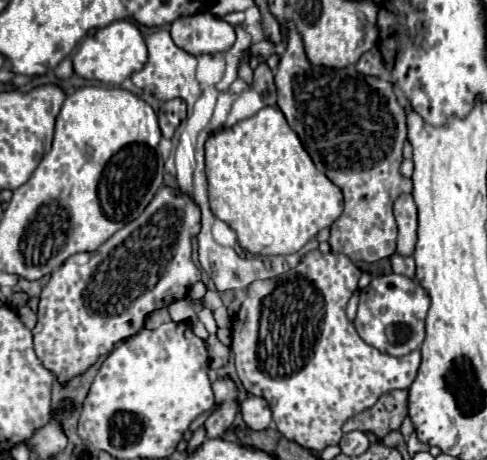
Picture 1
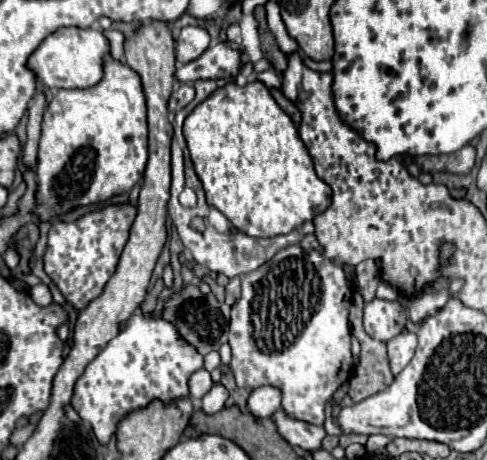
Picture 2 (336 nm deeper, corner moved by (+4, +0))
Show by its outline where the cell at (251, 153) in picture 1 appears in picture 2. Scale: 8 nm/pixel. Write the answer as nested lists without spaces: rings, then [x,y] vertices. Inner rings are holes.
[[[258,80],[248,82],[246,86],[228,82],[212,92],[186,116],[184,138],[208,204],[218,208],[234,228],[248,236],[270,238],[288,234],[330,206],[332,190],[316,176],[312,158],[300,140],[294,122],[286,112],[282,112],[270,90]]]

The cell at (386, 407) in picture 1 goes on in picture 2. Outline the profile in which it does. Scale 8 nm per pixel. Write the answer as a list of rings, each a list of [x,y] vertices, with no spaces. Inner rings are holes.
[[[354,292],[352,308],[350,308],[350,328],[352,328],[352,336],[356,336],[362,346],[360,366],[354,370],[348,390],[354,402],[360,402],[372,394],[382,392],[394,380],[394,374],[390,372],[388,366],[386,344],[372,340],[362,328],[362,308],[364,308],[362,296],[360,292]]]

